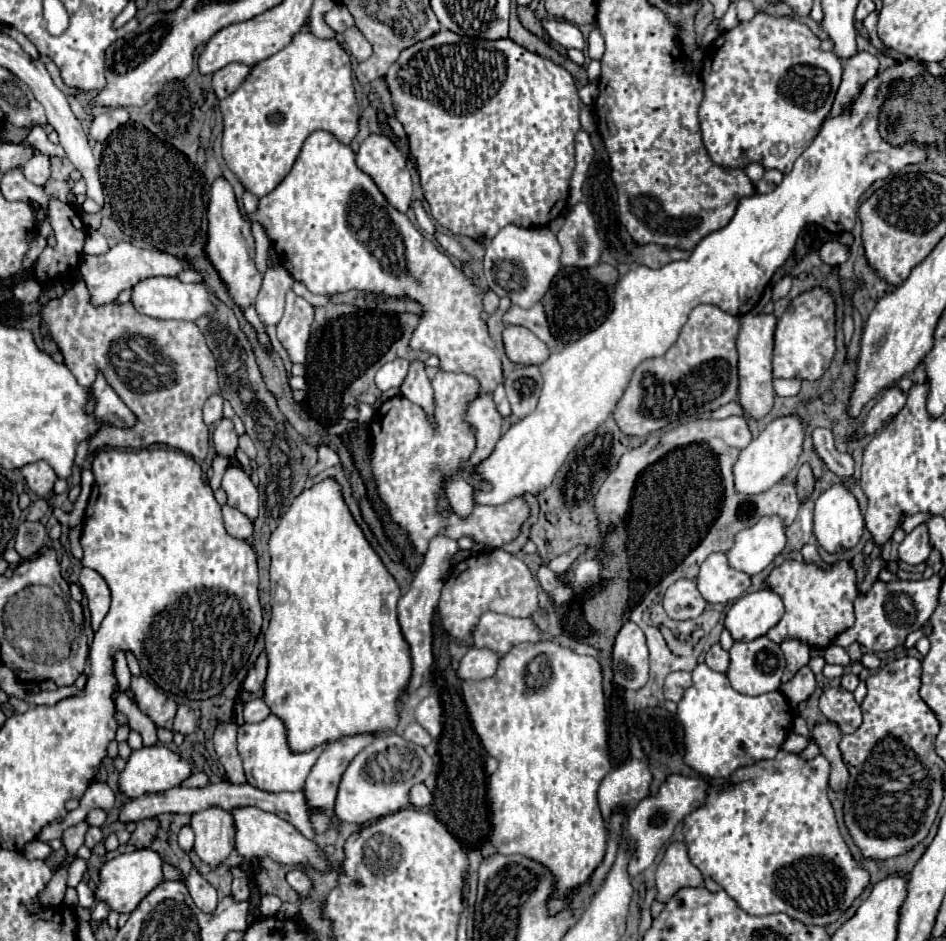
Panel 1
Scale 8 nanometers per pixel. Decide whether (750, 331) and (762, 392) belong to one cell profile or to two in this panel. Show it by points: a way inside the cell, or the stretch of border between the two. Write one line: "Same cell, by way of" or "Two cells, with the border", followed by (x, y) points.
Same cell, by way of (759, 357), (754, 387)

